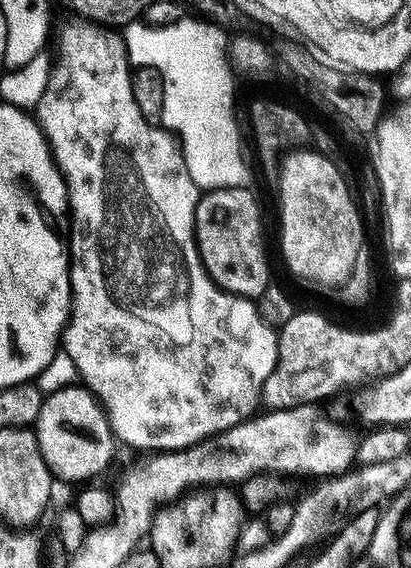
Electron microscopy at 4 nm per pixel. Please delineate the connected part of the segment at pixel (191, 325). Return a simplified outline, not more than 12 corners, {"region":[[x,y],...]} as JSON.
{"region":[[57,27],[60,346],[114,437],[246,421],[278,330],[221,290],[121,33]]}

